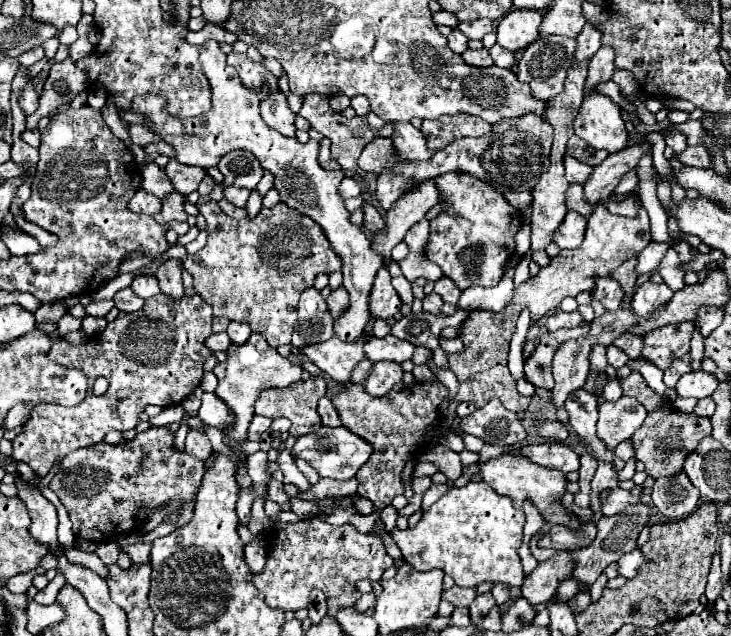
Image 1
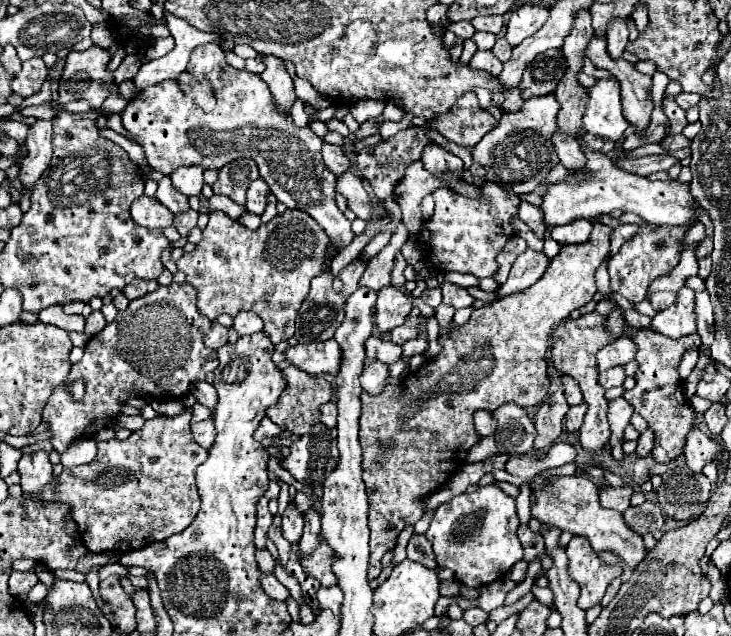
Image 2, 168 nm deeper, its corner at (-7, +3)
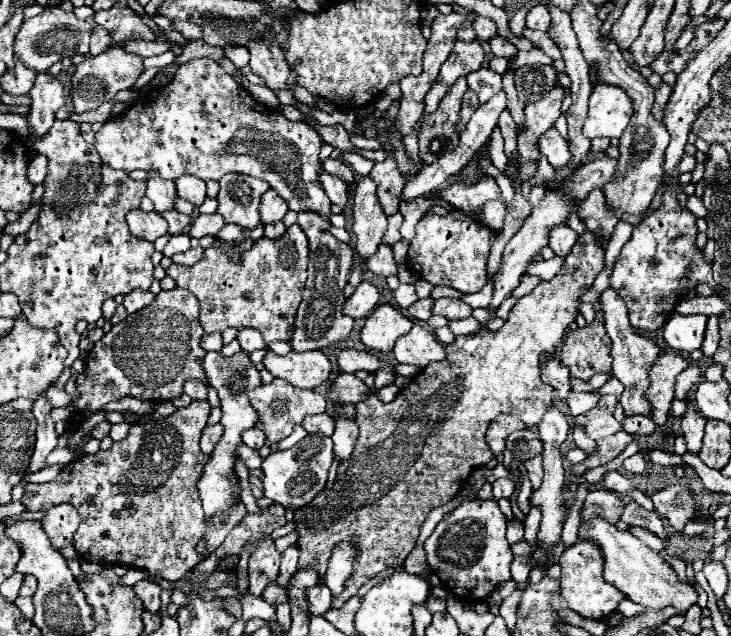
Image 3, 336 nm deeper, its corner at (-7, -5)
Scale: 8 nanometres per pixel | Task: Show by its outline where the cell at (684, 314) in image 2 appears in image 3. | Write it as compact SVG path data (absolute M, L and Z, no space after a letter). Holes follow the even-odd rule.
M672 312L668 322L664 324L664 340L672 350L690 354L692 350L698 350L704 340L708 318L698 316L680 316L678 312Z

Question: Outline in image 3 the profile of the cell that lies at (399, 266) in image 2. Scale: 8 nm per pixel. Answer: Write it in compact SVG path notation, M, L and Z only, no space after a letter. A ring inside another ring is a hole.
M386 244L378 246L376 254L366 260L366 266L368 266L368 270L372 270L374 274L378 274L382 278L396 276L396 272L398 272L398 266L396 266L394 256L392 256L392 248Z

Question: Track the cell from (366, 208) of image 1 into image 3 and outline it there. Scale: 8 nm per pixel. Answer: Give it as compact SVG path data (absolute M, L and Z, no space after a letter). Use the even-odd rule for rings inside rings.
M324 170L318 172L318 180L322 182L322 188L324 188L326 196L330 198L330 202L338 204L340 208L346 208L346 200L348 200L348 184L342 182L340 178L334 178L334 176L326 174Z

